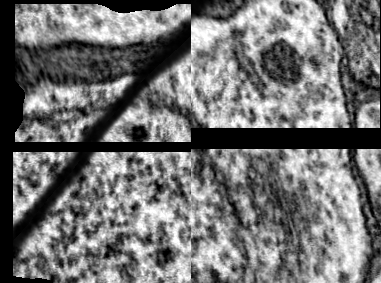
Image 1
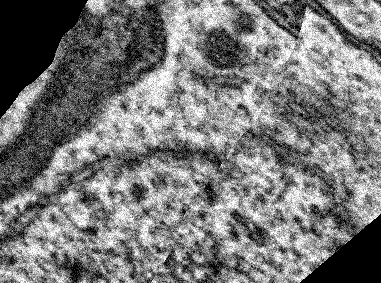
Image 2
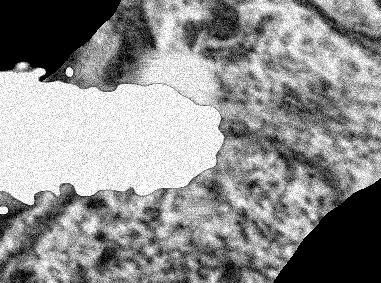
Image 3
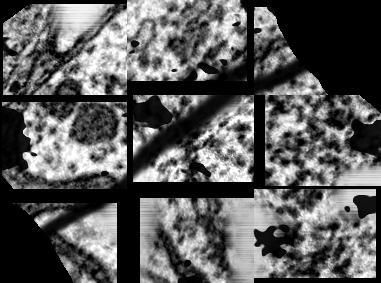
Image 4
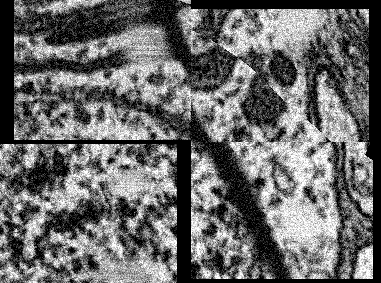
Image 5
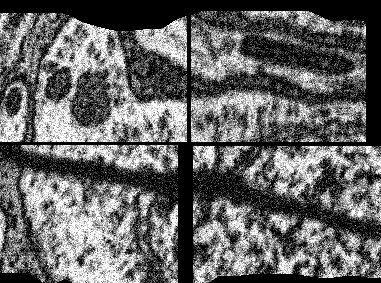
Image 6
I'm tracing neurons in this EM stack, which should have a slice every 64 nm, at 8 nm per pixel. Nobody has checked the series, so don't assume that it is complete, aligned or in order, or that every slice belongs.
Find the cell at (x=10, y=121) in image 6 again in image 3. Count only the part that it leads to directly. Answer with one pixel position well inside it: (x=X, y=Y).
(x=352, y=7)

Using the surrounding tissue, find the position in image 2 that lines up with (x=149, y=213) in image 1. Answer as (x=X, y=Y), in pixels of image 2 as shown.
(x=218, y=212)

